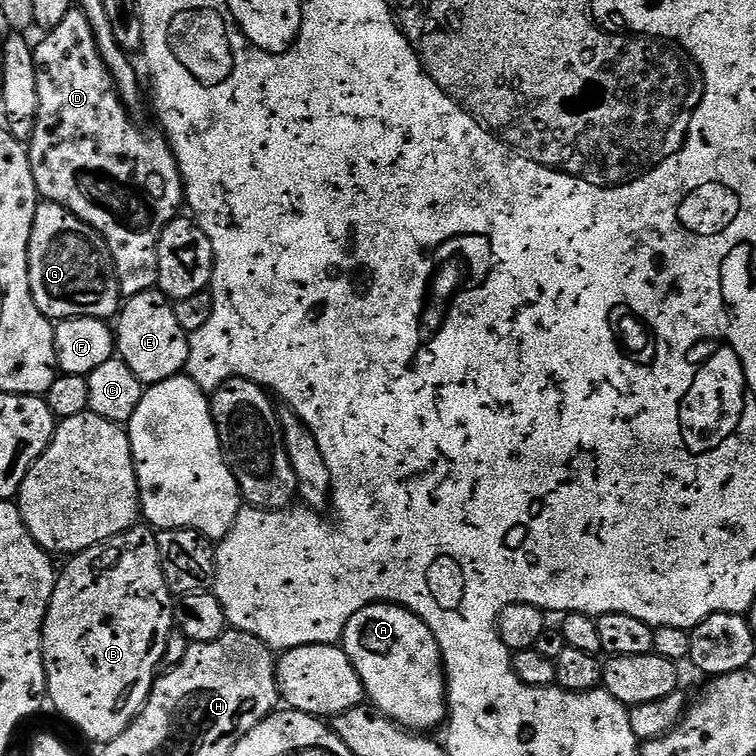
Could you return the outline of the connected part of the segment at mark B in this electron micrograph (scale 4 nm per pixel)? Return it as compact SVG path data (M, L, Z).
M148 526L128 528L120 536L110 538L101 544L95 544L84 552L75 553L72 560L56 577L56 589L52 591L52 600L48 603L48 613L44 619L44 637L40 645L44 655L44 673L46 674L46 696L52 704L85 736L88 740L97 740L97 745L108 744L122 730L126 730L132 724L132 719L144 709L144 703L152 685L158 675L160 660L164 657L168 635L174 631L174 596L166 586L166 578L162 574L162 566L158 558L158 542L156 532Z

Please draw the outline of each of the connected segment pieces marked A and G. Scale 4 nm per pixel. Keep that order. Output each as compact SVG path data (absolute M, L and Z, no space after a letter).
M383 602L367 604L344 628L342 647L354 670L358 670L364 695L376 711L421 734L445 723L444 662L426 622L409 608Z
M61 204L36 205L28 247L30 290L38 310L53 322L75 316L111 321L122 307L116 266L104 239Z

